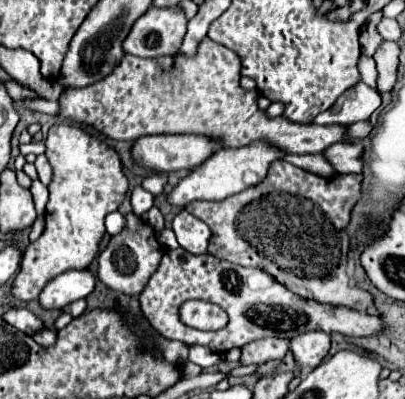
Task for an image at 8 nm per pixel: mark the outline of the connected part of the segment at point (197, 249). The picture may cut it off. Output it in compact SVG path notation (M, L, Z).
M186 209L174 217L172 229L176 233L176 239L182 249L186 249L192 255L200 255L208 251L210 243L210 227L200 221L198 217L190 215Z

